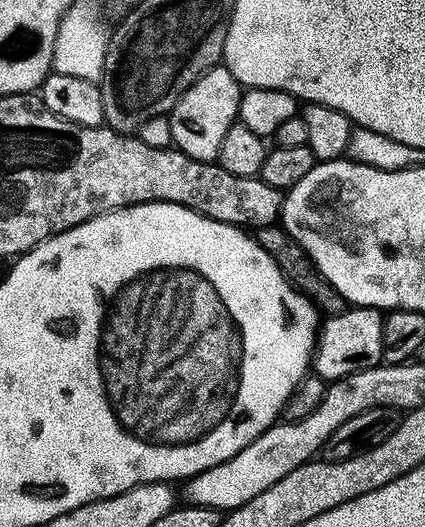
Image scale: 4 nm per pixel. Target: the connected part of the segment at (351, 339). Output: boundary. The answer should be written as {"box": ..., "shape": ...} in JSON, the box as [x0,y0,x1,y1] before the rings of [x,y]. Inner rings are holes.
{"box":[314,307,385,382],"shape":[[[345,307],[343,312],[329,315],[318,329],[316,351],[314,353],[314,372],[326,382],[341,380],[343,376],[354,374],[358,370],[373,368],[384,359],[383,330],[385,313],[379,308]]]}

